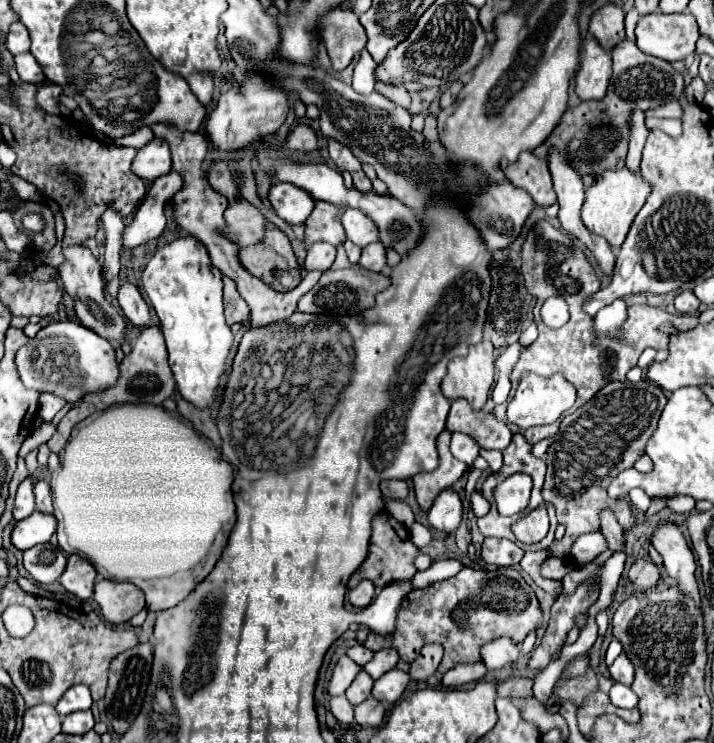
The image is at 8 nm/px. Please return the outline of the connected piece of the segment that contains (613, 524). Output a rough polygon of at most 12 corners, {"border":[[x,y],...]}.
{"border":[[601,514],[601,534],[609,550],[625,550],[625,534],[617,520]]}

